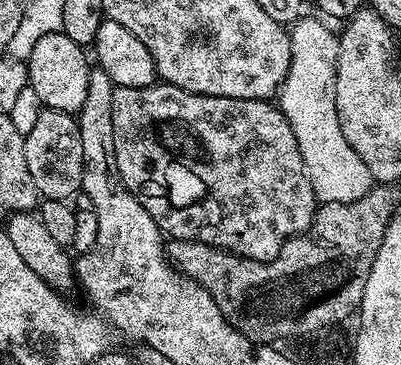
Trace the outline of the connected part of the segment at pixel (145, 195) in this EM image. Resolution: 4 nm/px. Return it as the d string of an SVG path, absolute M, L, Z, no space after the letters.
M155 81L150 87L114 87L111 97L111 121L115 125L115 161L119 165L119 177L130 193L141 202L143 209L151 213L151 217L166 236L173 239L198 239L200 243L222 247L240 258L269 263L281 252L288 239L302 235L313 224L319 200L313 191L309 174L305 171L305 162L299 153L299 141L295 141L295 133L280 106L264 99L192 95L190 91L184 91L170 83Z

